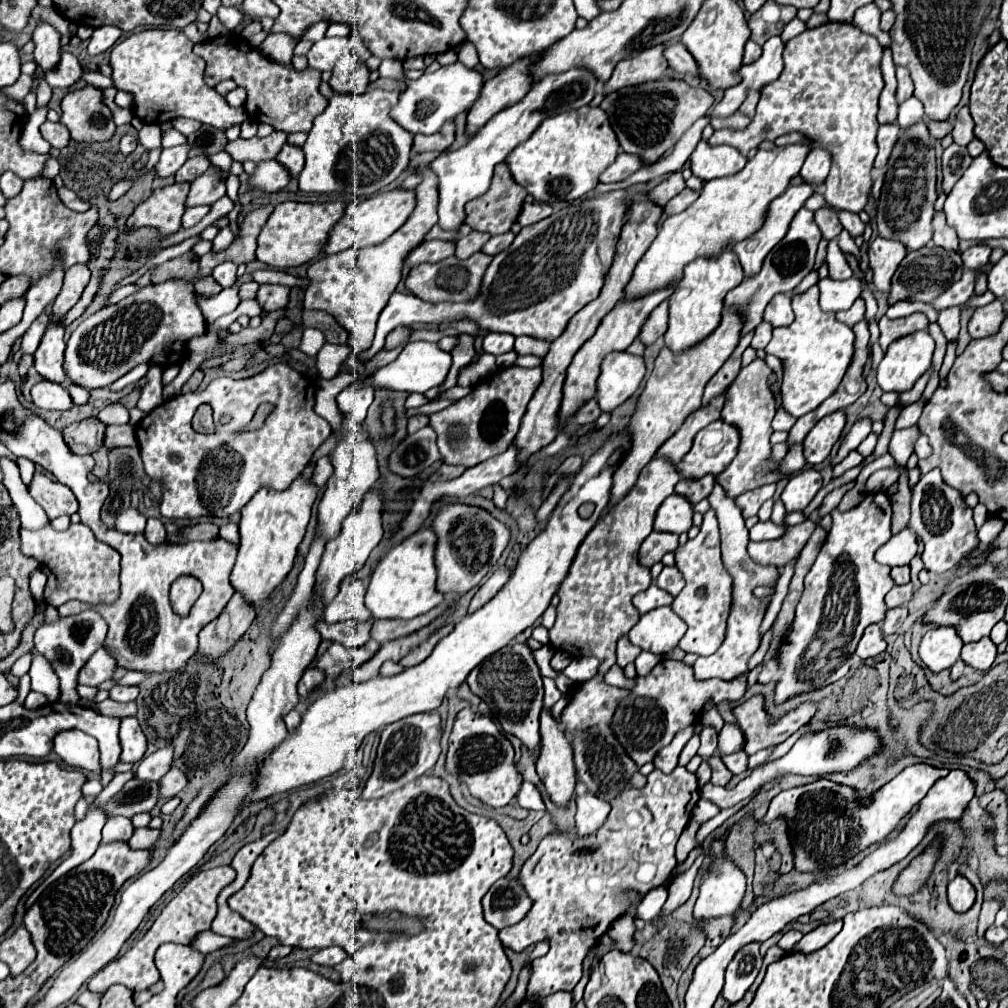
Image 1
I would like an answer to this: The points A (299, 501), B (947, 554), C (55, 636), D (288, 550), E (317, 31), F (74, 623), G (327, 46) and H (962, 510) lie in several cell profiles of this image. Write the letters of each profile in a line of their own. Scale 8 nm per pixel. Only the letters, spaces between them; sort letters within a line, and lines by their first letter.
A D
B H
C F
E
G

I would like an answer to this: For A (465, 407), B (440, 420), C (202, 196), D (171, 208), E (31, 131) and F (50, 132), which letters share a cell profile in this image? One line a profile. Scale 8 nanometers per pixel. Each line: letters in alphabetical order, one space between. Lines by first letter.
A B
C
D
E
F

